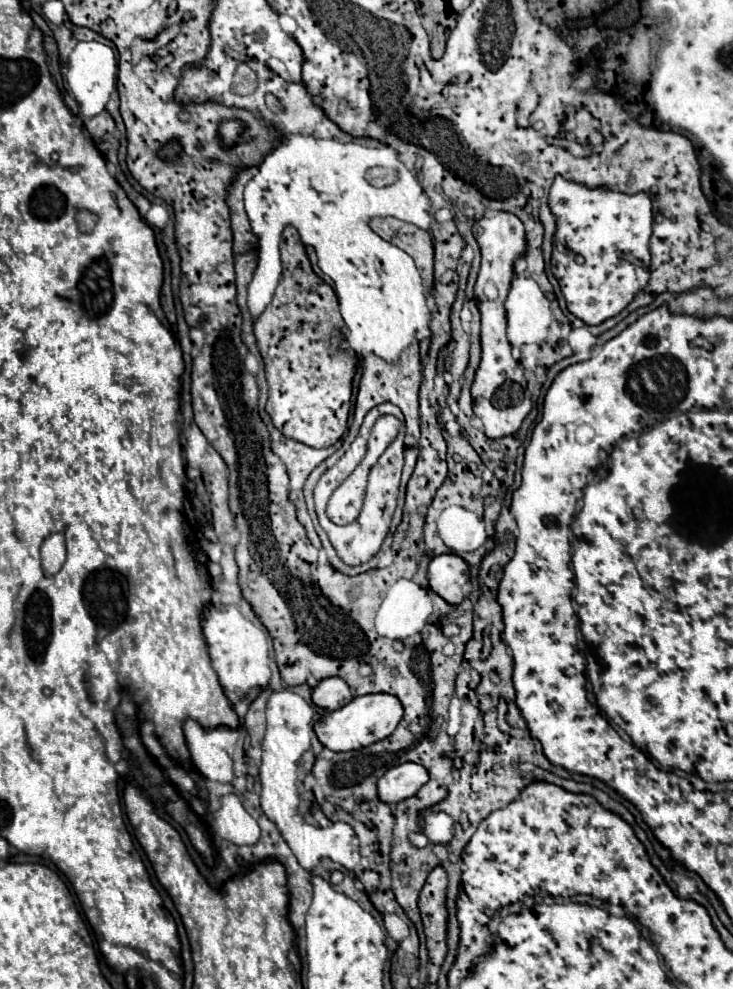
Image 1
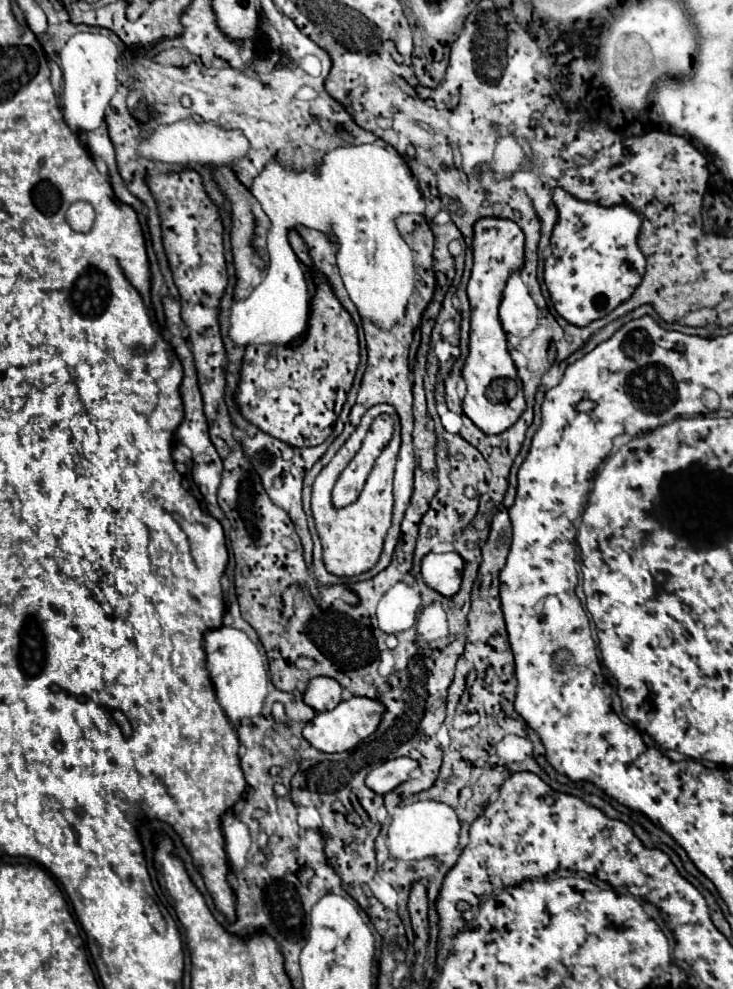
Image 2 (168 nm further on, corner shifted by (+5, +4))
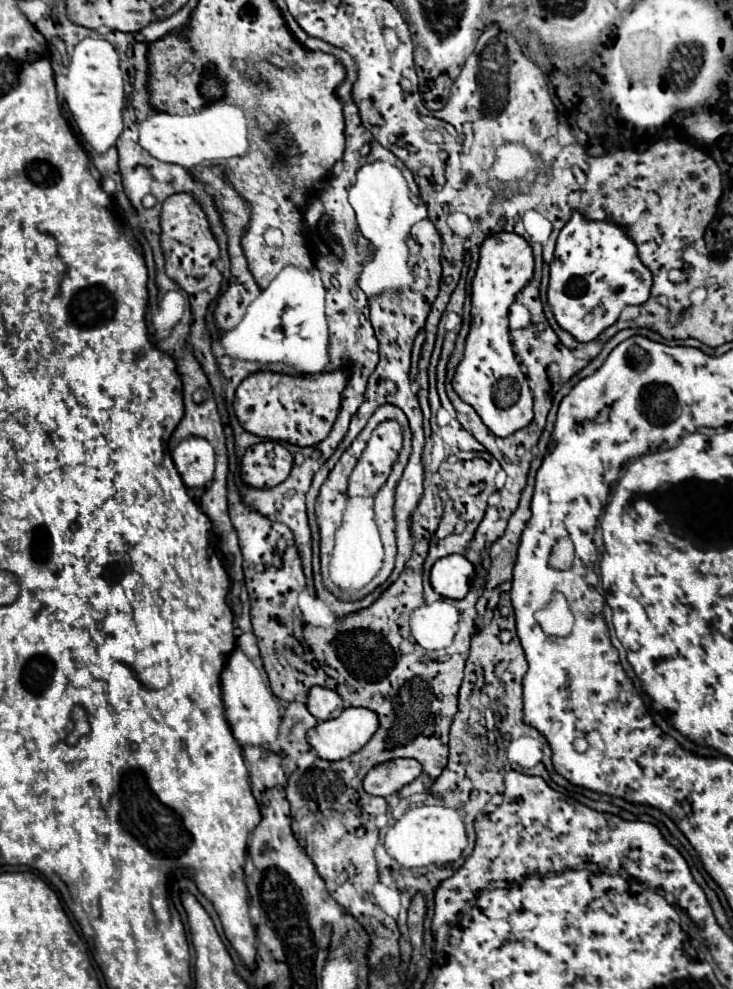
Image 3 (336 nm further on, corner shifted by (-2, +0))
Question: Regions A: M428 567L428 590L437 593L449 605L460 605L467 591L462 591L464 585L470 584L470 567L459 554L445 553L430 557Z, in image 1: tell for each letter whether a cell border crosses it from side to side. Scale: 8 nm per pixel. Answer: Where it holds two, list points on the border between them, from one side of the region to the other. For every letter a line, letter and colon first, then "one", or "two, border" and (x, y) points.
A: one

